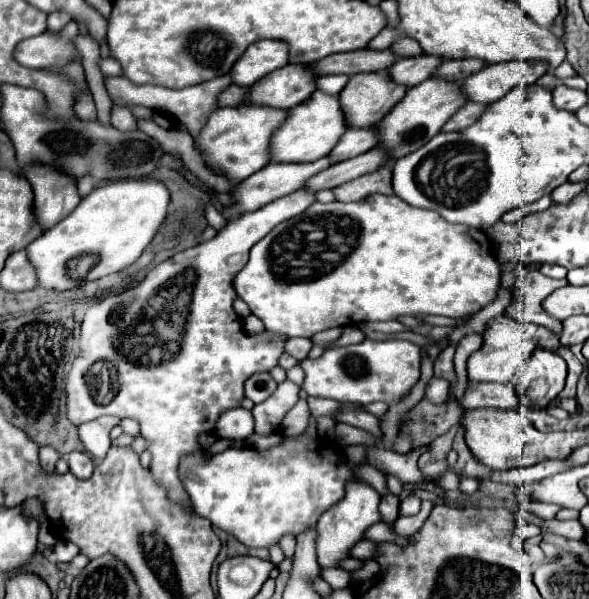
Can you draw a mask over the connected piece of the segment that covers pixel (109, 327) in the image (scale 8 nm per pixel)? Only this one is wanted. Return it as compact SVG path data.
M299 189L253 213L241 215L235 221L227 221L225 229L221 229L211 241L173 255L151 269L137 287L119 295L109 295L85 313L79 353L67 375L67 419L73 425L81 425L101 415L135 419L141 425L141 437L147 441L147 451L151 453L149 471L153 479L167 491L171 503L189 511L193 511L193 503L179 479L181 457L201 451L199 437L215 431L215 423L223 411L241 407L241 401L245 399L245 381L253 373L275 367L285 345L283 337L267 335L267 331L257 335L247 335L243 331L243 321L233 309L233 301L237 299L233 279L247 265L249 249L259 239L281 221L305 211L313 201L313 193Z

